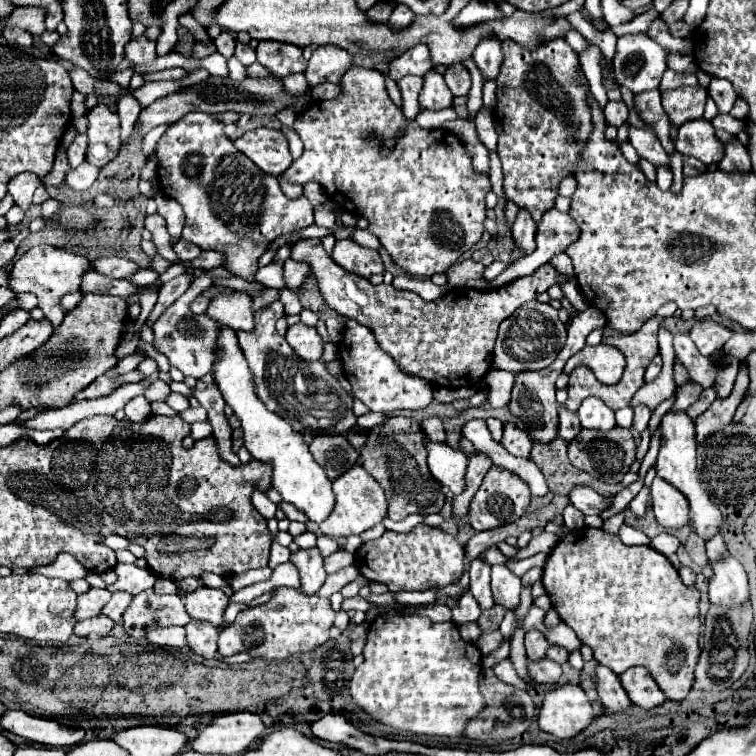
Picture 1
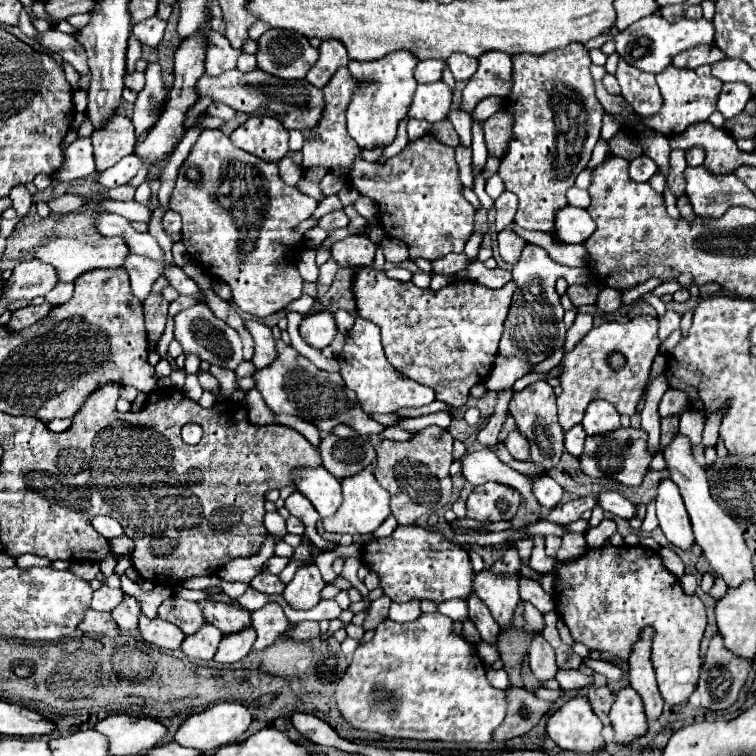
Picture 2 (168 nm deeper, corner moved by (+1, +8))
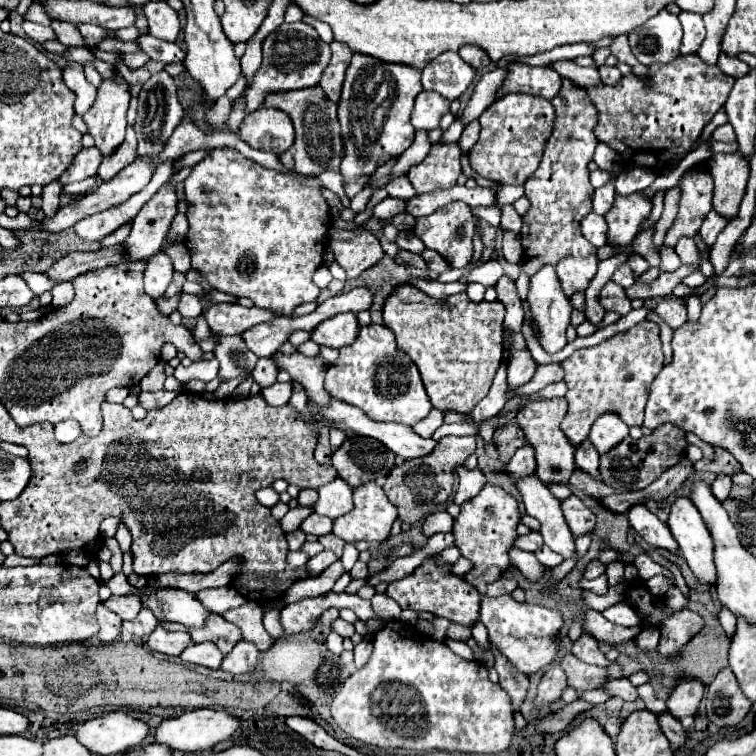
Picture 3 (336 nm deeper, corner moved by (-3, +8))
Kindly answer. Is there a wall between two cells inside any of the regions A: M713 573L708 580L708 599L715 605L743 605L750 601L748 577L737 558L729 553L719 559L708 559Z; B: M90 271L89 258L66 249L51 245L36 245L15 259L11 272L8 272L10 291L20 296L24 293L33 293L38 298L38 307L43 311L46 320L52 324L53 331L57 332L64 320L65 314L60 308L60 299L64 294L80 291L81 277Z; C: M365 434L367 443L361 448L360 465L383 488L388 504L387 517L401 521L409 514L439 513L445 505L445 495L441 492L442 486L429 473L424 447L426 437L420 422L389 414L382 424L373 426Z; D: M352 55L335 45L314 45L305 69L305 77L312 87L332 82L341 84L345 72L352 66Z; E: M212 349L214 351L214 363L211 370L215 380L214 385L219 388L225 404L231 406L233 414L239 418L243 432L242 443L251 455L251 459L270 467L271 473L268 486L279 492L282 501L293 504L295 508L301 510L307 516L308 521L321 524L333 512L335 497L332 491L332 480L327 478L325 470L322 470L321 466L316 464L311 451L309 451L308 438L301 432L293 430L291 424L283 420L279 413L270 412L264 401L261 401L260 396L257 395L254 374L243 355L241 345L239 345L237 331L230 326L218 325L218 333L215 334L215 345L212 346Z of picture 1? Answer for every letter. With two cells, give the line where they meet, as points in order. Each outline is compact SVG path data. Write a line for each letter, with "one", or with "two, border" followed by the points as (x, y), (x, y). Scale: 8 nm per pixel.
A: one
B: one
C: one
D: one
E: one

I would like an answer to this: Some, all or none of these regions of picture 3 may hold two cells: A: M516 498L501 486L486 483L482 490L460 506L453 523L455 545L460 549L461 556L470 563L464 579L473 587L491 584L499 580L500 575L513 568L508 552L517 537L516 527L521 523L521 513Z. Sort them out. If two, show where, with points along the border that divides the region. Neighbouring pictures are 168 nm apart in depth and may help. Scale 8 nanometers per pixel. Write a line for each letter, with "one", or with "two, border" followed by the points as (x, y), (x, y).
A: one

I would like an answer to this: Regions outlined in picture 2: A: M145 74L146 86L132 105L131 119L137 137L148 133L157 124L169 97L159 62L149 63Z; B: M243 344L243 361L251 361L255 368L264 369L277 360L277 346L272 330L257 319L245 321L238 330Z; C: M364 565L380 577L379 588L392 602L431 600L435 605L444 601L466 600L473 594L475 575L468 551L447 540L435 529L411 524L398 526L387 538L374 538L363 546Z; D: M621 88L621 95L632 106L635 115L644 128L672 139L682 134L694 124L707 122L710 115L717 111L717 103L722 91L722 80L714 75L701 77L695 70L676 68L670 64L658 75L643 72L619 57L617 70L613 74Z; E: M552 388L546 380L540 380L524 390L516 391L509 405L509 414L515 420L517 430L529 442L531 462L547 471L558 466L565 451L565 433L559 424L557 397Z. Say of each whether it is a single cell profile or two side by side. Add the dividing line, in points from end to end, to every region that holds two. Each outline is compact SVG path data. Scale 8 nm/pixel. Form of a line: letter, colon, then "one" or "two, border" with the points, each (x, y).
A: one
B: two, border (245, 325), (254, 343), (251, 360)
C: one
D: two, border (655, 75), (655, 82), (662, 98), (661, 107), (653, 115), (639, 118)
E: one

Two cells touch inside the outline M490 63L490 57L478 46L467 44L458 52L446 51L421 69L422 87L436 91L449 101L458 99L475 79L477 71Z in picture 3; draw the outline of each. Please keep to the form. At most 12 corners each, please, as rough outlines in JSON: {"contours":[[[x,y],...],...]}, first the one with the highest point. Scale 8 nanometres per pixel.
{"contours":[[[461,46],[457,53],[475,71],[491,63],[478,46]],[[446,51],[421,69],[422,87],[452,101],[477,71]]]}

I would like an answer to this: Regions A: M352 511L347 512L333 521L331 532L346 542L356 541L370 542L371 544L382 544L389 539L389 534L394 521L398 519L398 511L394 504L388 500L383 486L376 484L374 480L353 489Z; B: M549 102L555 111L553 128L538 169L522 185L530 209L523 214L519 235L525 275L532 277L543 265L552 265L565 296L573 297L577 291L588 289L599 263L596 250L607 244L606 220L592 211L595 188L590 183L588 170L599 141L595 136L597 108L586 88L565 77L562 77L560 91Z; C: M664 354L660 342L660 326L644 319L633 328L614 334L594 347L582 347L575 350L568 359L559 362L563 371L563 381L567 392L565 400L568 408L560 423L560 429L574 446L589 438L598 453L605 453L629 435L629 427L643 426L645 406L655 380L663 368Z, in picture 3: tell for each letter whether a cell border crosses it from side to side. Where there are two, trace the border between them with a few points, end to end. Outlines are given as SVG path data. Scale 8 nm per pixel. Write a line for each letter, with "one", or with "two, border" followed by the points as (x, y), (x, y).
A: one
B: two, border (593, 211), (589, 211), (579, 221), (579, 229), (581, 235), (597, 248)
C: two, border (629, 426), (615, 412), (604, 412), (591, 424), (587, 436)

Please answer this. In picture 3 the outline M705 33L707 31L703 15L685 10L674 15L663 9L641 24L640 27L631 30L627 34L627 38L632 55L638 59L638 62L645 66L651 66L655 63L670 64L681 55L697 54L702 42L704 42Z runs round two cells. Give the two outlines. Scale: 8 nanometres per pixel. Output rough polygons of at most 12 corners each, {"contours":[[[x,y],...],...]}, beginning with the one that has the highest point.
{"contours":[[[663,9],[627,34],[645,66],[681,56],[683,28]],[[681,10],[681,55],[697,54],[705,33],[703,15]]]}

